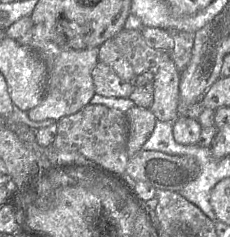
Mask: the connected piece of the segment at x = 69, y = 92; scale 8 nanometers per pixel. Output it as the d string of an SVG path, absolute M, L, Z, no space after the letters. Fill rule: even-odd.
M43 24L34 25L23 37L16 40L22 46L34 51L46 64L48 79L42 102L27 111L32 121L53 119L59 121L63 117L73 115L91 103L96 94L92 71L99 62L99 49L62 49L49 40L49 33Z

